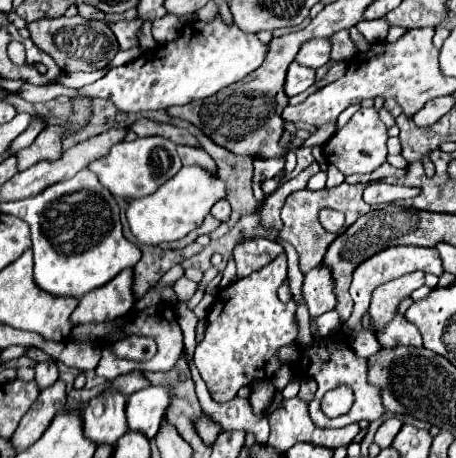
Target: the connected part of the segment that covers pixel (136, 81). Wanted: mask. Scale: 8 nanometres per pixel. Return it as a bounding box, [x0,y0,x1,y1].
[16,16,267,112]

